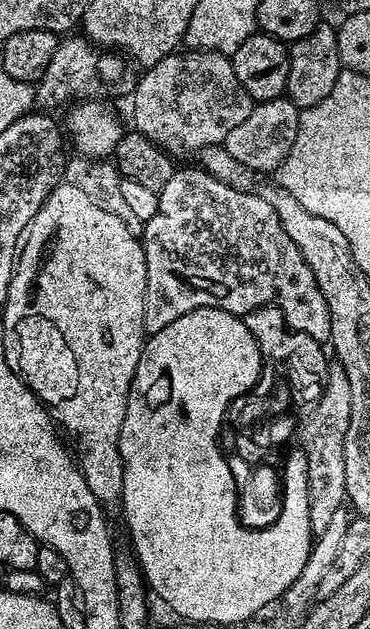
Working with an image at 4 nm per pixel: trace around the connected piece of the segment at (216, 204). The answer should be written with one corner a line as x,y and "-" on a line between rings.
178,167
175,168
172,179
168,179
168,183
164,183
164,187
157,195
158,206
156,207
156,215
152,215
152,219
144,222
144,228
140,234
142,250
146,253
144,323
146,324
147,334
159,333
164,327
168,327
168,323
180,319
180,315
191,313
197,309
223,309
229,313
245,315
258,305
275,305
286,316
286,324
291,329
308,335
317,341
329,342
332,323
328,315
328,303
324,303
324,295
320,295
320,287
316,283
316,275
312,275
312,267
308,267
304,255
300,255
300,247
296,247
296,243
292,243
288,231
284,231
284,227
280,223
280,215
276,215
272,203
268,203
261,192
259,194
258,191
245,193
239,189
228,187
201,167
195,167
195,169
182,169
182,167

